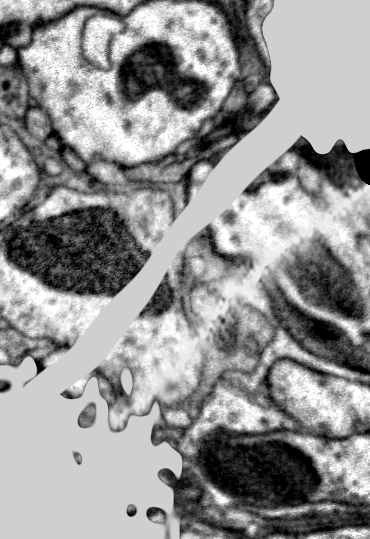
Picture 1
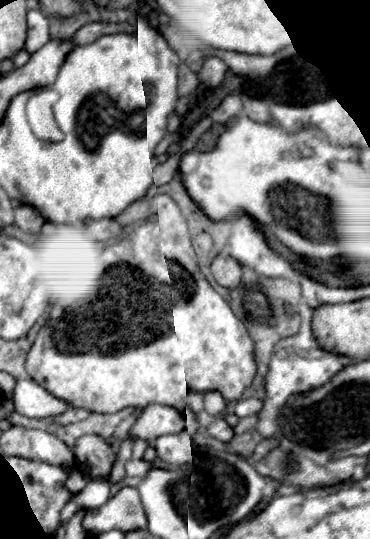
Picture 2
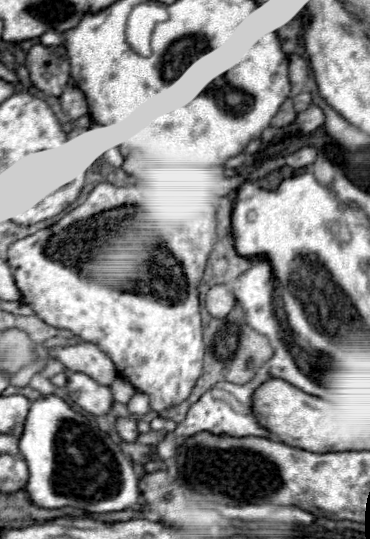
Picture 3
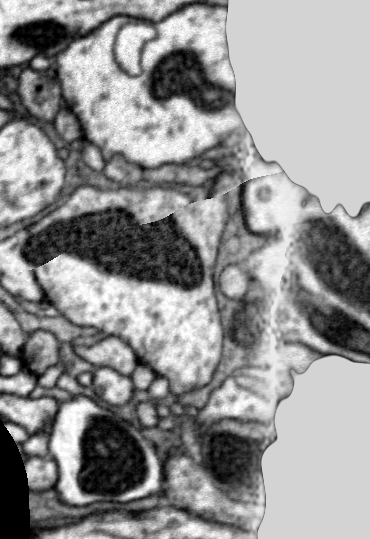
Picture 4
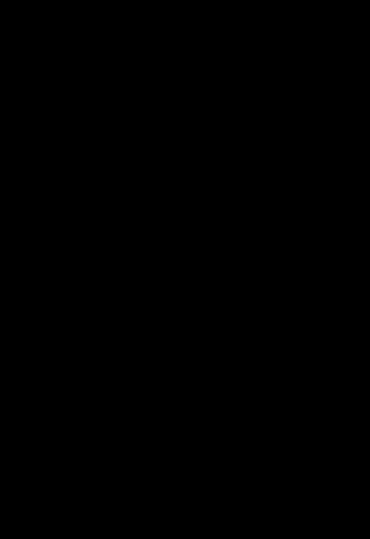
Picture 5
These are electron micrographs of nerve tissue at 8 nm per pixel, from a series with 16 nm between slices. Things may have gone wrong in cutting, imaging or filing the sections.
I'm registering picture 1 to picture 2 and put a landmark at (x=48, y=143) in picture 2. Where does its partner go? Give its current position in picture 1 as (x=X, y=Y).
(x=90, y=65)

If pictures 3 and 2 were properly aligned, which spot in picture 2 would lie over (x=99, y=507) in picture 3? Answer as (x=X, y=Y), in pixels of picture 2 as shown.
(x=240, y=511)

